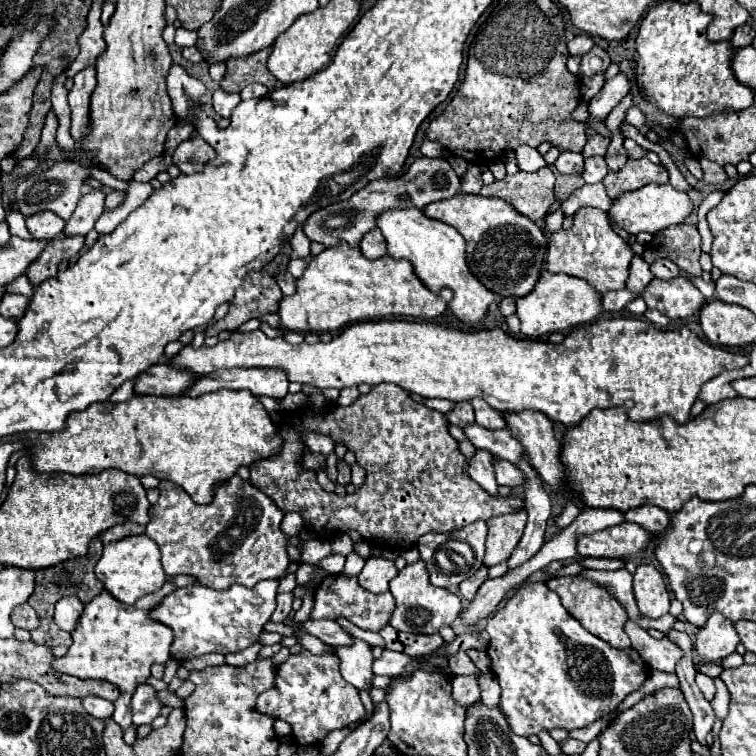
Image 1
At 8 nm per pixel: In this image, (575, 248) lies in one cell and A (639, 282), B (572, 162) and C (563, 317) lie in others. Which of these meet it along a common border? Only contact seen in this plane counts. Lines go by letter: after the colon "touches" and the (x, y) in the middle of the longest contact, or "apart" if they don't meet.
A: touches (628, 271)
B: apart
C: touches (577, 277)

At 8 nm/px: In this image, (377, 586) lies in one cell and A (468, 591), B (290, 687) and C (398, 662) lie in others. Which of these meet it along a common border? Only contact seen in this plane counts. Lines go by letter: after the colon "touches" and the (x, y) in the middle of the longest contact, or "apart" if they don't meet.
A: apart
B: apart
C: apart

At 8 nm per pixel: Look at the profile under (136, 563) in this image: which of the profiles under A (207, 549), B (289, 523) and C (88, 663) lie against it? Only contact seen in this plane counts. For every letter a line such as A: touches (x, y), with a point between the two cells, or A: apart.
A: touches (159, 551)
B: apart
C: touches (137, 600)

